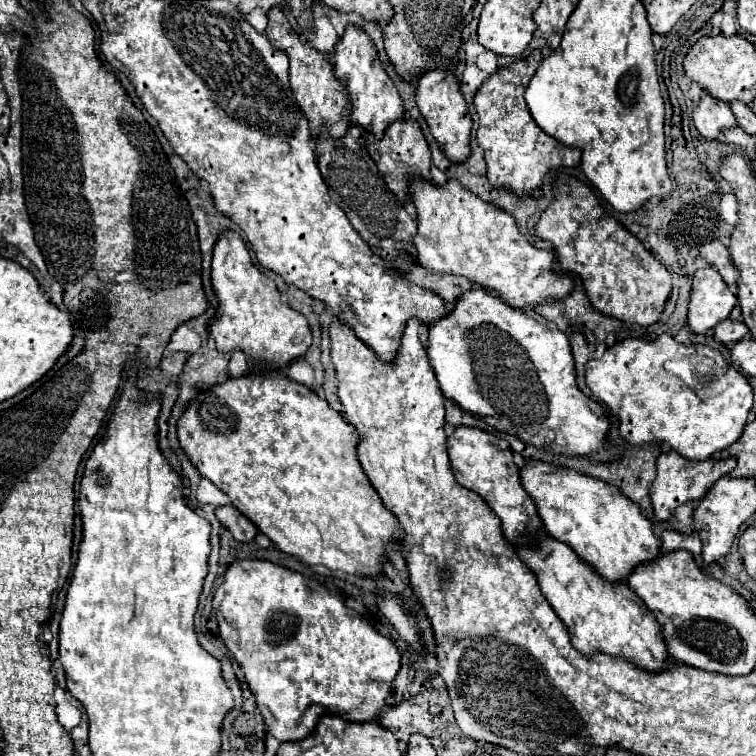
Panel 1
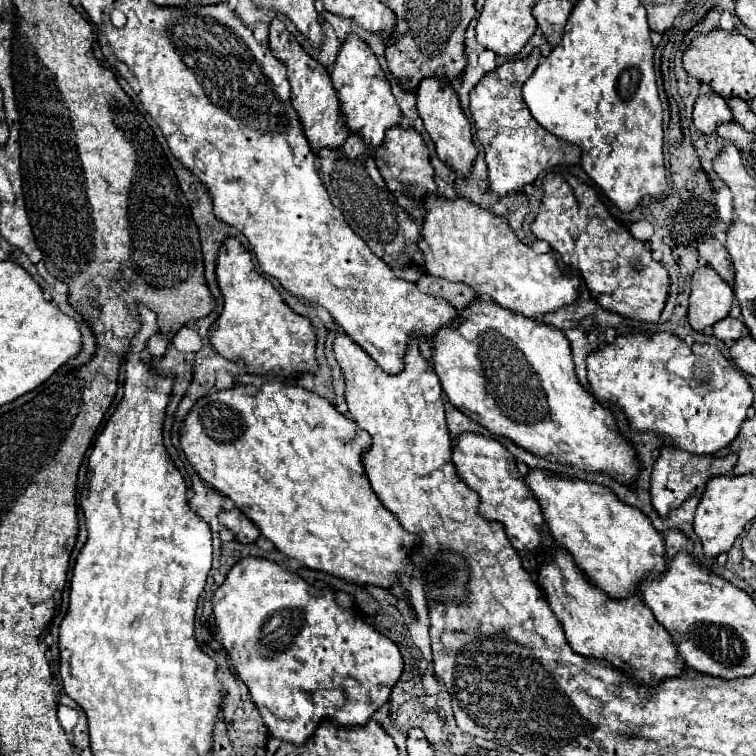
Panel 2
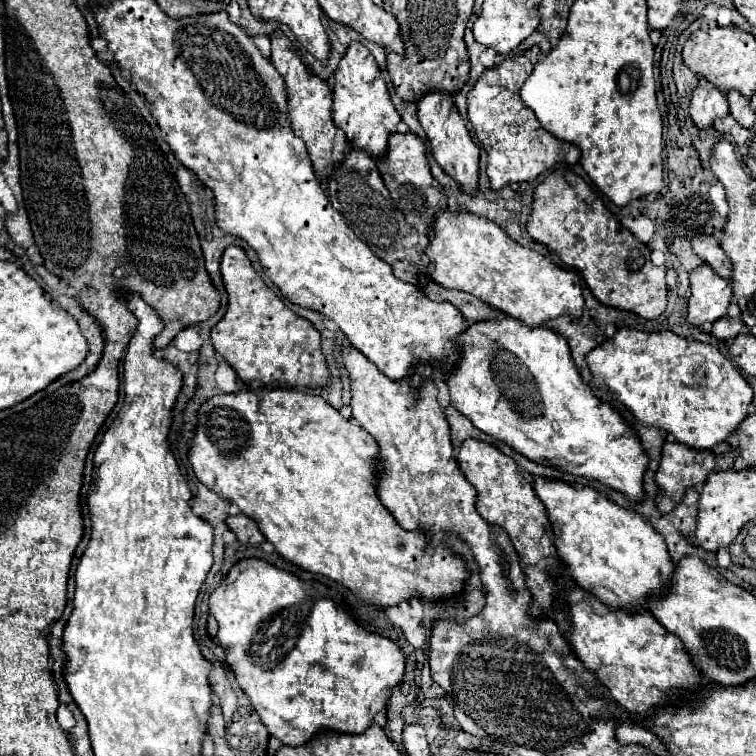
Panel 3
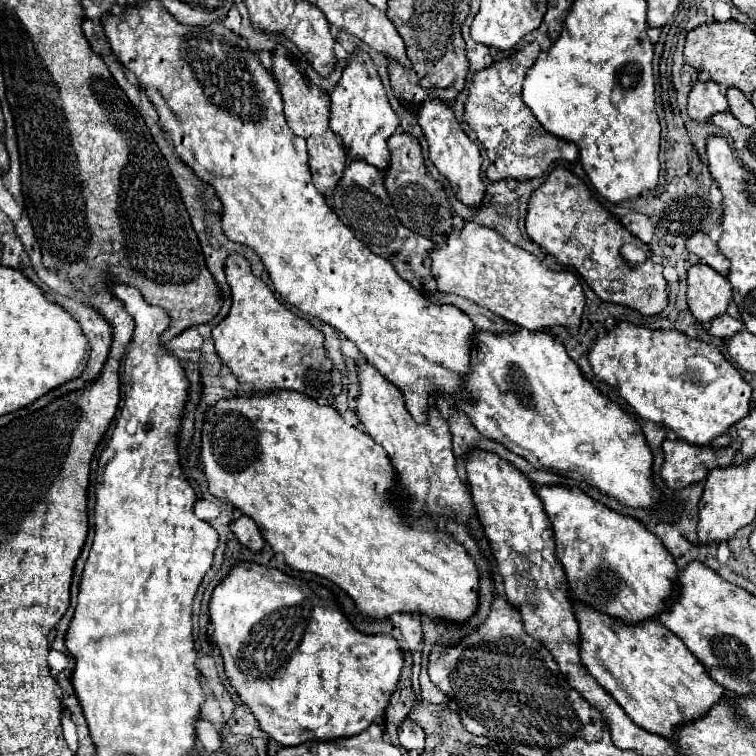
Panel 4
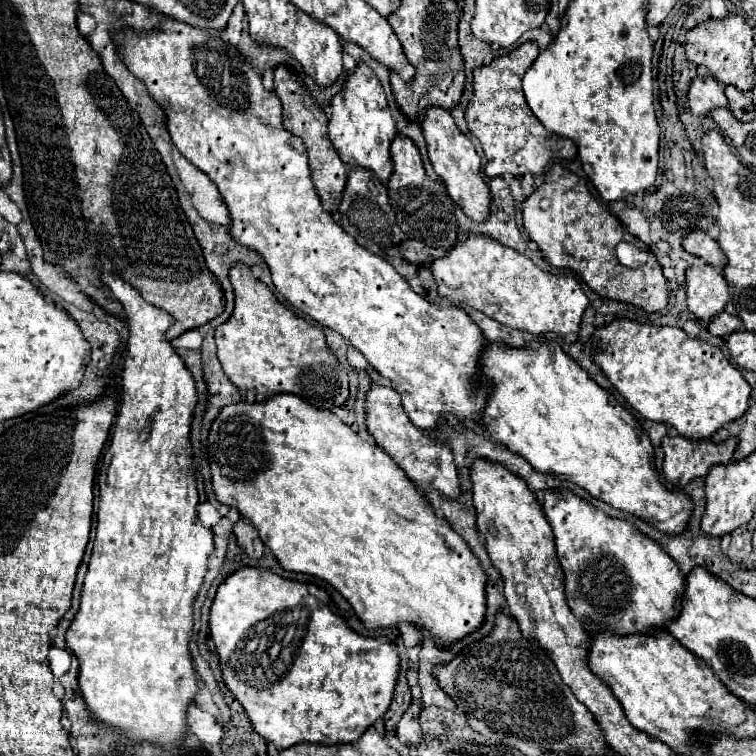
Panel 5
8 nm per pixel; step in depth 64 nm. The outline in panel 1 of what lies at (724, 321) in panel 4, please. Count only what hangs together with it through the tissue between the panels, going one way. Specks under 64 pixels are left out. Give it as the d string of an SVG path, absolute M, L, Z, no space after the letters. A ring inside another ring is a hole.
M728 318L728 320L724 320L724 322L714 326L714 336L722 344L732 346L734 342L738 342L738 340L748 336L748 326L744 322L740 322L740 320L730 320Z

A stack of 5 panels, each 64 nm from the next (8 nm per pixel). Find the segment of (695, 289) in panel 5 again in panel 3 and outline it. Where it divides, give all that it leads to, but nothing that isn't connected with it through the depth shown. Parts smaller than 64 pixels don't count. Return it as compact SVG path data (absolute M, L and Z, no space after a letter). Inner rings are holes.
M708 264L690 270L690 298L688 320L694 326L714 322L728 312L732 298L732 284L720 278Z

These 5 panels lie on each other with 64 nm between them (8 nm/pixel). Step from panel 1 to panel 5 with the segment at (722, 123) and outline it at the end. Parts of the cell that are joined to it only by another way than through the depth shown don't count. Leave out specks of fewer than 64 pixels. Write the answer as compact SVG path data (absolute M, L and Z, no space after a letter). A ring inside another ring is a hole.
M698 74L688 90L688 108L694 116L706 116L714 108L728 104L722 84L710 74Z

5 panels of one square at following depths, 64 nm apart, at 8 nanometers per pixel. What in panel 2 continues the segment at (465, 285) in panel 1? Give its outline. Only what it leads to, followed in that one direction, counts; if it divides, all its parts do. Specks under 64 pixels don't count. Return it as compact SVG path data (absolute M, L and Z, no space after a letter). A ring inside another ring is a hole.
M424 274L418 280L418 288L424 294L432 294L432 296L448 300L458 312L466 310L478 298L476 292L470 286L464 286L462 282L448 282L448 280L442 280L442 278L432 278L428 274Z

